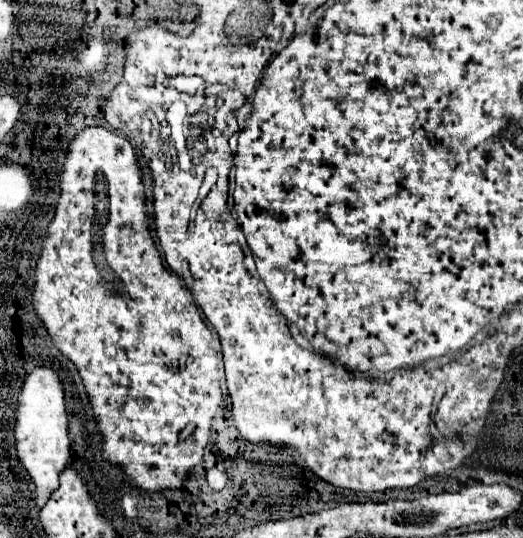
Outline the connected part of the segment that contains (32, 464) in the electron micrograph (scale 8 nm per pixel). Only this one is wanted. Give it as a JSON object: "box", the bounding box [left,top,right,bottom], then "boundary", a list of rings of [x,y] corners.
{"box":[16,365,70,507],"boundary":[[[40,365],[24,381],[22,393],[18,397],[16,411],[16,449],[18,459],[28,469],[30,477],[38,489],[38,505],[42,507],[52,491],[58,487],[58,473],[66,467],[70,459],[70,437],[68,437],[68,413],[64,405],[64,387],[56,369]]]}

